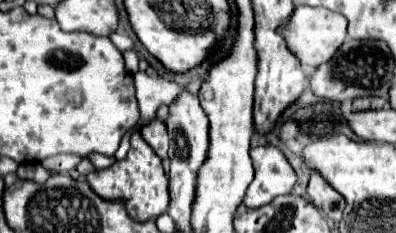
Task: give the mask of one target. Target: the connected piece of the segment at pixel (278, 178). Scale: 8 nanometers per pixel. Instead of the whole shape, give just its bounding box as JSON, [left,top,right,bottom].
[244,146,296,208]

